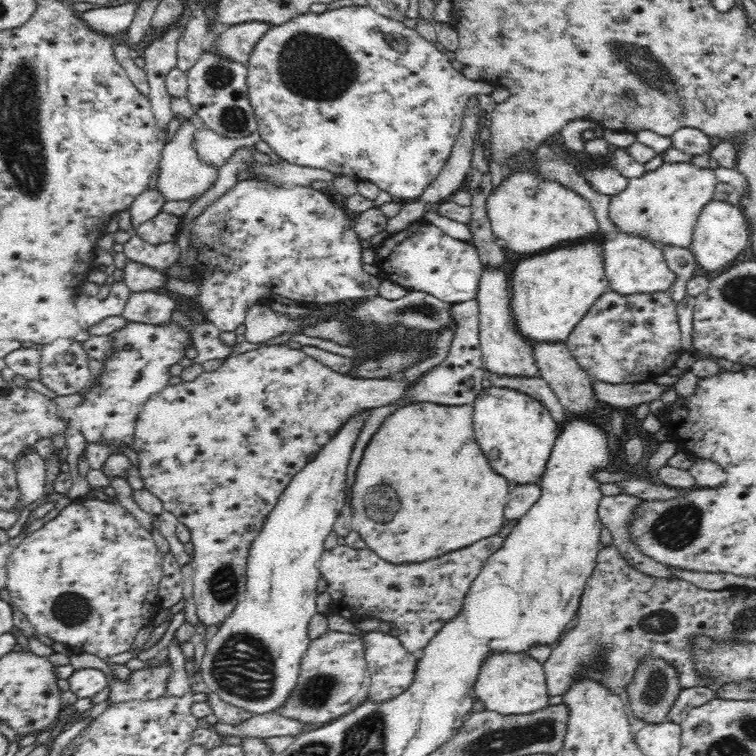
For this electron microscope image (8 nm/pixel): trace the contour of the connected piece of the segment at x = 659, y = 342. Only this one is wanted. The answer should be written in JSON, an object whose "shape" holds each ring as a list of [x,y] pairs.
{"shape":[[[610,290],[591,304],[564,343],[576,363],[595,382],[650,382],[674,367],[682,353],[677,321],[680,317],[680,303],[674,302],[667,291],[621,295]]]}

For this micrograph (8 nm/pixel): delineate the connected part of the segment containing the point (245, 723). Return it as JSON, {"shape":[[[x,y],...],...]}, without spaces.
{"shape":[[[277,711],[253,714],[250,718],[243,720],[238,725],[216,723],[214,730],[220,733],[230,733],[230,735],[239,735],[248,733],[248,735],[260,737],[260,739],[270,738],[270,736],[294,736],[304,730],[302,721],[282,716]]]}

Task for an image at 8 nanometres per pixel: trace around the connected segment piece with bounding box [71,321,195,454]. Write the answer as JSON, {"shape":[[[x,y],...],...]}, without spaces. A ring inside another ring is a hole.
{"shape":[[[172,321],[164,325],[127,322],[124,328],[113,332],[113,337],[116,350],[112,352],[112,356],[103,361],[105,365],[104,371],[96,378],[98,386],[90,388],[90,392],[85,395],[83,403],[74,407],[71,414],[78,417],[80,431],[86,442],[112,445],[116,449],[114,453],[123,454],[119,450],[124,443],[128,443],[129,437],[133,436],[133,425],[136,424],[136,410],[141,408],[148,398],[154,396],[154,394],[148,394],[148,392],[152,392],[152,388],[160,388],[162,384],[166,384],[166,376],[172,376],[177,372],[172,370],[171,367],[175,365],[182,366],[182,362],[186,360],[186,357],[193,358],[195,351],[193,350],[194,346],[189,332]]]}

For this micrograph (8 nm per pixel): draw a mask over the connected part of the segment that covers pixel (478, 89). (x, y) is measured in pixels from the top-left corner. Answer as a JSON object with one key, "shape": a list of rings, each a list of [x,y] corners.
{"shape":[[[344,6],[328,10],[322,14],[300,14],[280,26],[271,26],[254,45],[246,66],[245,86],[247,86],[249,103],[257,120],[257,130],[261,139],[288,163],[308,166],[309,168],[326,169],[336,176],[350,176],[356,181],[373,182],[380,190],[388,192],[396,200],[411,201],[417,199],[422,191],[439,175],[446,160],[450,158],[457,134],[460,132],[466,102],[472,96],[487,93],[493,85],[484,81],[475,81],[464,76],[450,65],[450,54],[440,50],[424,39],[416,30],[408,28],[403,22],[382,16],[368,6]]]}

